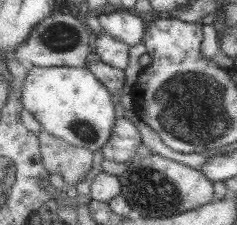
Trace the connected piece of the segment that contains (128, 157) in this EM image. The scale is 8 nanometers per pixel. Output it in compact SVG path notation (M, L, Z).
M118 117L110 140L102 147L104 159L117 163L131 162L144 144L141 132L131 119Z

